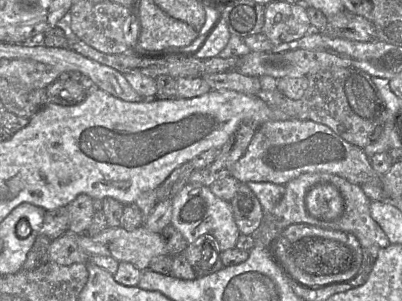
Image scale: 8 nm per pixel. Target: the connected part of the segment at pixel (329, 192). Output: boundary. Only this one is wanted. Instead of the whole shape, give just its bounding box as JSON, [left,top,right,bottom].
[305,183,344,221]

